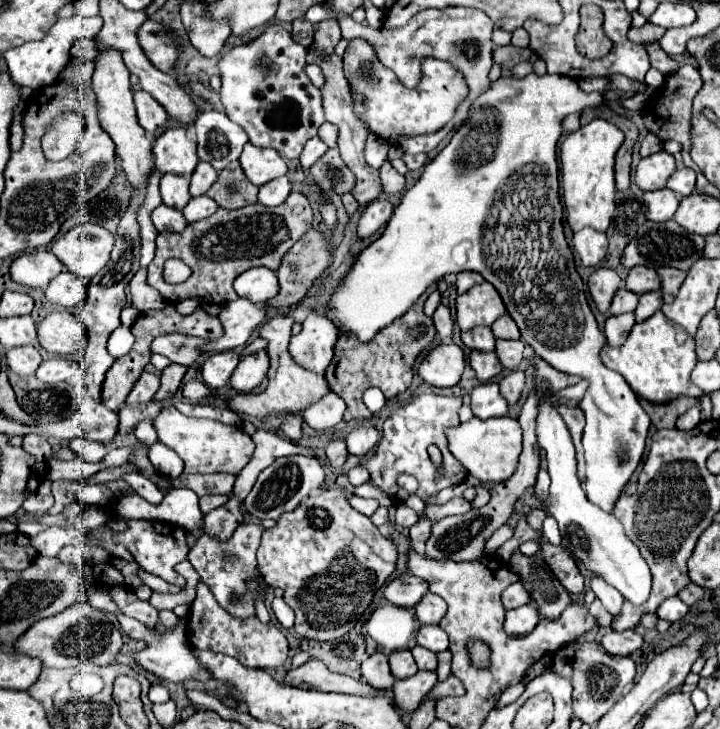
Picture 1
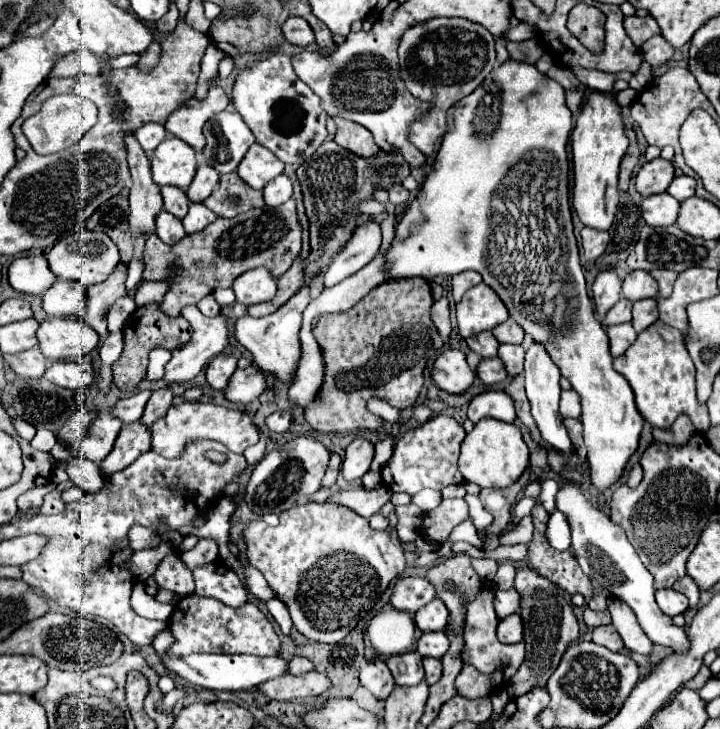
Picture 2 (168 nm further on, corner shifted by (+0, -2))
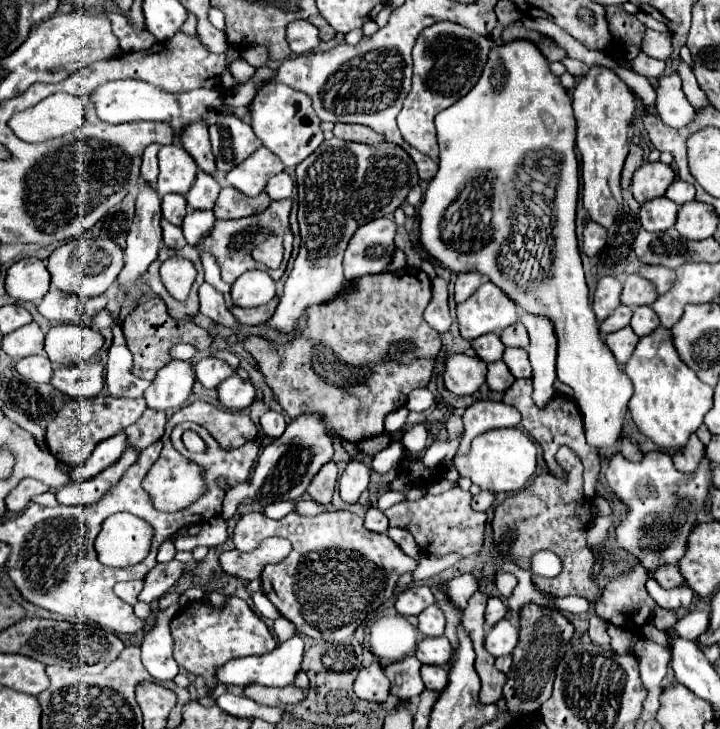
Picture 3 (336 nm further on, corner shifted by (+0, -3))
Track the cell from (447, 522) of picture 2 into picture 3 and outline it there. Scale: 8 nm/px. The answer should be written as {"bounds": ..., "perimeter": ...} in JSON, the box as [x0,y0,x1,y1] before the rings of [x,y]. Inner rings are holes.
{"bounds":[384,486,486,556],"perimeter":[[[456,486],[456,488],[442,492],[438,496],[424,494],[416,502],[394,504],[388,510],[384,510],[384,514],[388,516],[390,526],[398,526],[398,528],[408,530],[414,536],[418,548],[426,554],[444,556],[444,554],[456,552],[460,556],[472,556],[482,550],[486,514],[472,510],[470,500],[472,500],[472,494],[462,490],[460,486]]]}

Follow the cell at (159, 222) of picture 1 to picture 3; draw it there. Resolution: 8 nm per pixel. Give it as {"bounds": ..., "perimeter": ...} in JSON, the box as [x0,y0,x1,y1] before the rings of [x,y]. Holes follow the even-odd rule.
{"bounds":[162,220,186,250],"perimeter":[[[162,220],[162,230],[164,230],[164,244],[166,244],[168,248],[180,250],[180,248],[186,246],[186,240],[184,240],[182,228],[172,226],[168,220]]]}

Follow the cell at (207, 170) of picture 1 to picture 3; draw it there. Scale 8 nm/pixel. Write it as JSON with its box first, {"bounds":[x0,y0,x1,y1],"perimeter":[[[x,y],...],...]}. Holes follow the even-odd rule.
{"bounds":[186,170,220,210],"perimeter":[[[200,170],[196,176],[196,182],[192,184],[192,190],[188,190],[186,194],[186,202],[194,210],[212,210],[216,204],[218,192],[220,192],[220,184],[216,182],[216,178]]]}

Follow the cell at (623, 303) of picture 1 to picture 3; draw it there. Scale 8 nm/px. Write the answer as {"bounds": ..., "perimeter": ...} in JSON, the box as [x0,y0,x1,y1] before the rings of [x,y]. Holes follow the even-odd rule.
{"bounds":[600,306,632,336],"perimeter":[[[618,306],[618,308],[614,310],[614,314],[600,324],[602,336],[606,336],[606,334],[610,334],[610,332],[616,332],[616,330],[628,326],[628,324],[630,324],[630,318],[632,318],[632,310],[630,310],[628,306]]]}

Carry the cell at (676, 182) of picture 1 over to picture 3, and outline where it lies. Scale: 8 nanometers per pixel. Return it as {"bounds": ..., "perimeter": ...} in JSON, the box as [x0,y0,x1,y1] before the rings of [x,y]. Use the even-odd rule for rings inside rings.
{"bounds":[666,180,694,206],"perimeter":[[[674,180],[674,182],[670,184],[670,188],[666,190],[666,196],[668,196],[672,202],[676,202],[678,206],[682,206],[682,204],[694,200],[694,186],[688,184],[688,182],[684,182],[684,180]]]}

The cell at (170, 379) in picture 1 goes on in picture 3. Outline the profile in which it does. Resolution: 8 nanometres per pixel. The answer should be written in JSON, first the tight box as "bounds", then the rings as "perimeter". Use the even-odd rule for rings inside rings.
{"bounds":[124,410,166,454],"perimeter":[[[146,410],[144,416],[136,424],[132,424],[132,426],[128,426],[124,430],[126,442],[128,442],[128,446],[132,446],[132,450],[136,454],[140,454],[152,442],[156,442],[156,440],[162,438],[164,426],[166,426],[166,412]]]}

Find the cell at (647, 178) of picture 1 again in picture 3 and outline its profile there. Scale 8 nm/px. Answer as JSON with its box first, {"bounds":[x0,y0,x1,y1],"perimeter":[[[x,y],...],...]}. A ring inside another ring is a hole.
{"bounds":[632,162,676,204],"perimeter":[[[644,162],[632,176],[632,194],[644,204],[652,198],[664,196],[666,188],[674,182],[676,172],[664,162]]]}

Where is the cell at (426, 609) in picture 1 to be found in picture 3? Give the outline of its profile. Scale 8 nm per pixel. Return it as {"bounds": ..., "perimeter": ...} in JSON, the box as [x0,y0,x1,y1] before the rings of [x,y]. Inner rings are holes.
{"bounds":[418,604,446,636],"perimeter":[[[432,604],[428,610],[424,610],[420,616],[418,616],[418,628],[424,636],[442,636],[444,634],[444,626],[446,626],[446,618],[444,618],[444,612]]]}

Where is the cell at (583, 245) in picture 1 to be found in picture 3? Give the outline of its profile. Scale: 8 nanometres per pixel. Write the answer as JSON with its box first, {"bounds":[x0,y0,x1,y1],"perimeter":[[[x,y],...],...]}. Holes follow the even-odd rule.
{"bounds":[582,222,606,256],"perimeter":[[[588,222],[584,228],[584,242],[582,242],[584,254],[594,256],[602,250],[604,244],[606,244],[606,228],[596,222]]]}

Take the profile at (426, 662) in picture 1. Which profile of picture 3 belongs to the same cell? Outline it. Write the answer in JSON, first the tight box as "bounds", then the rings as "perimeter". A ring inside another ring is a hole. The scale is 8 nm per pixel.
{"bounds":[422,666,448,692],"perimeter":[[[422,666],[422,680],[428,690],[442,692],[448,686],[448,672],[444,666]]]}

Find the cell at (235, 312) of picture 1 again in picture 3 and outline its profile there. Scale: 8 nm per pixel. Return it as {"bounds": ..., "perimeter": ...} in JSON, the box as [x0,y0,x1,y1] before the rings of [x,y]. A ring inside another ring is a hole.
{"bounds":[144,360,194,412],"perimeter":[[[174,360],[158,372],[148,392],[144,392],[146,406],[150,410],[162,410],[162,412],[180,408],[188,400],[192,386],[194,386],[192,364],[188,360]]]}

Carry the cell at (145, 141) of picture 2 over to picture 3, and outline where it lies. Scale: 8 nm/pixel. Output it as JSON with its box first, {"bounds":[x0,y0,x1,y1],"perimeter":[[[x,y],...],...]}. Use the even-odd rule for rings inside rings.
{"bounds":[140,144,160,188],"perimeter":[[[150,144],[144,150],[144,156],[142,156],[142,174],[140,174],[140,178],[142,178],[144,184],[148,184],[152,188],[154,188],[156,178],[158,178],[158,156],[156,156],[158,150],[160,150],[158,144]]]}

